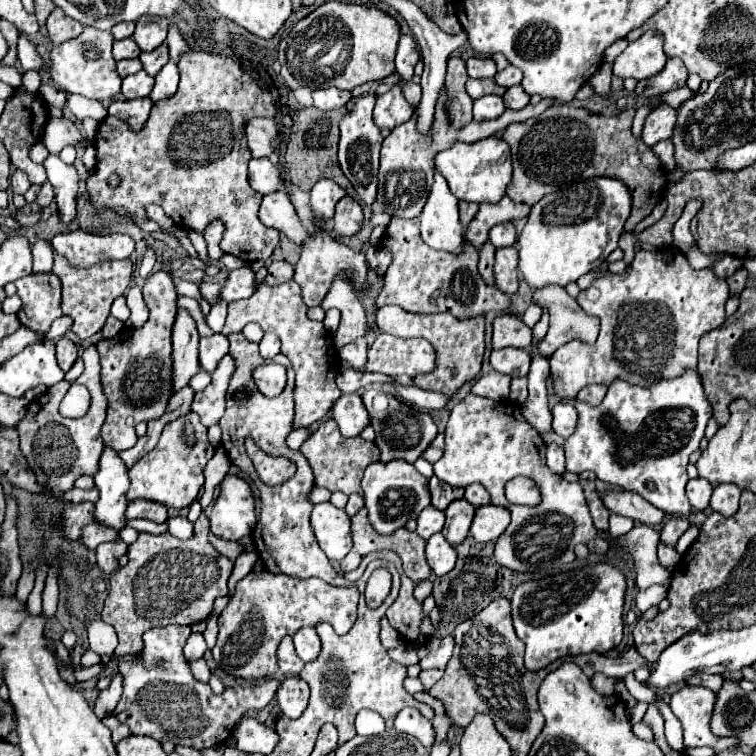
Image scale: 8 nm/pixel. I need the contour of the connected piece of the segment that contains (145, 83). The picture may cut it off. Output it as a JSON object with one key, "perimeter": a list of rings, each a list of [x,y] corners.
{"perimeter":[[[139,71],[139,73],[129,75],[129,77],[123,79],[121,93],[125,95],[125,99],[149,97],[151,91],[153,91],[153,77],[149,77],[145,71]]]}

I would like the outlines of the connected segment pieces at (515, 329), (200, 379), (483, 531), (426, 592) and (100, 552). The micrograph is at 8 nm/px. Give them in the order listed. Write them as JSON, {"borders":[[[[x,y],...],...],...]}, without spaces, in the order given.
{"borders":[[[[501,313],[493,321],[493,349],[519,347],[525,349],[533,341],[533,331],[523,323],[519,315]]],[[[204,370],[199,371],[197,375],[191,378],[189,385],[195,392],[202,391],[211,382],[211,376]]],[[[497,505],[477,507],[471,525],[471,537],[477,539],[479,543],[497,541],[499,535],[507,529],[507,525],[509,525],[509,511],[505,507],[497,507]]],[[[431,575],[427,581],[421,581],[421,583],[417,583],[417,585],[415,585],[415,593],[413,593],[413,595],[417,597],[417,601],[419,601],[419,603],[423,603],[423,601],[431,595],[431,585],[433,585],[433,579],[435,579],[435,577]]],[[[113,541],[113,543],[101,543],[97,547],[97,565],[103,571],[105,579],[109,579],[117,569],[119,569],[119,555],[127,551],[127,545],[123,541]]]]}

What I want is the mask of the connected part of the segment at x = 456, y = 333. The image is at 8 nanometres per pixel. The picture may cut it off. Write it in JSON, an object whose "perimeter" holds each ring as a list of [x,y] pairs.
{"perimeter":[[[387,305],[377,311],[377,325],[383,333],[397,335],[397,337],[423,337],[427,339],[435,353],[435,369],[429,373],[415,375],[411,381],[427,391],[443,393],[445,397],[453,397],[459,387],[473,381],[481,371],[481,361],[485,353],[485,319],[483,316],[459,320],[450,313],[433,313],[433,315],[421,315],[405,311],[397,305]]]}

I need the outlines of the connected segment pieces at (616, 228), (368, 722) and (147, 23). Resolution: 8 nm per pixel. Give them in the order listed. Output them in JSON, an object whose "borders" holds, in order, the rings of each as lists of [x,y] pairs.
{"borders":[[[[587,179],[573,187],[567,187],[557,193],[545,195],[539,203],[531,207],[531,215],[523,227],[523,231],[517,237],[519,245],[519,275],[525,279],[525,283],[531,289],[543,289],[547,285],[561,285],[565,287],[571,281],[577,281],[581,275],[589,273],[591,269],[597,269],[607,255],[617,249],[617,239],[623,231],[623,225],[629,217],[629,189],[615,179]]],[[[365,711],[365,715],[357,717],[359,735],[381,735],[383,731],[385,731],[385,719],[375,711]]],[[[141,17],[137,21],[135,33],[133,33],[133,39],[139,45],[139,49],[153,51],[161,43],[165,43],[167,25],[169,25],[169,21],[161,19],[161,17]]]]}

